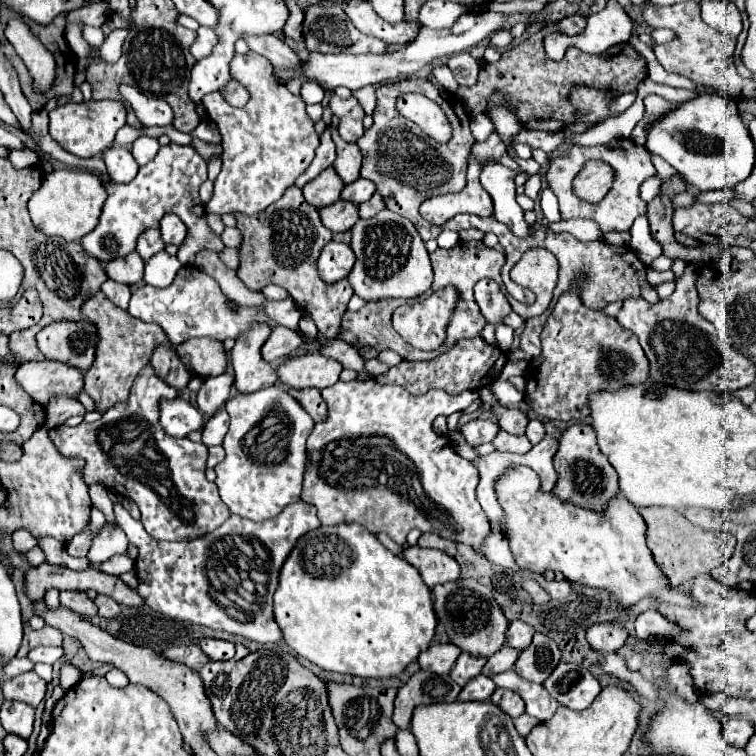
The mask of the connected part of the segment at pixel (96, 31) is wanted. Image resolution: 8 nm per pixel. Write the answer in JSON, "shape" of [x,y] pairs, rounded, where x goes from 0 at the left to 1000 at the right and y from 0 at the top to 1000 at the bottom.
{"shape":[[[118,33],[110,38],[110,49],[118,54],[120,62],[131,62],[136,57],[136,52],[139,52],[139,46],[136,46],[136,41],[131,36],[118,36]]]}

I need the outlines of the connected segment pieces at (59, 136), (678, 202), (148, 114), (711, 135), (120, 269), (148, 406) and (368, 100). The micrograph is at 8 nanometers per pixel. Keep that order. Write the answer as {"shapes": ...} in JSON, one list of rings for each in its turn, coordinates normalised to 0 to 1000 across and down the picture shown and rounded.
{"shapes":[[[[160,134],[86,136],[65,149],[65,176],[86,200],[102,208],[126,208],[147,194],[155,171],[165,165],[165,152],[168,147]]],[[[906,253],[906,255],[898,255],[898,258],[893,258],[890,261],[890,271],[893,274],[911,274],[911,271],[917,271],[919,269],[919,261],[925,258],[925,253]]],[[[159,112],[159,122],[164,131],[168,131],[181,152],[181,157],[192,165],[192,168],[200,168],[200,165],[210,165],[210,160],[216,160],[216,165],[224,165],[226,157],[229,157],[229,147],[226,142],[213,134],[213,131],[200,131],[200,128],[192,128],[187,126],[184,120],[180,120],[179,112]]],[[[922,126],[898,136],[856,168],[853,194],[893,221],[911,247],[943,253],[985,239],[999,216],[999,194],[975,147],[975,136],[946,126]]],[[[181,332],[171,335],[168,340],[157,340],[152,345],[142,345],[136,351],[136,356],[139,356],[139,361],[142,361],[144,369],[155,372],[155,366],[157,366],[157,372],[165,374],[165,377],[187,374],[187,369],[189,369],[189,353],[192,353],[192,348],[189,348],[189,343],[184,340]]],[[[194,480],[184,499],[179,499],[173,522],[165,533],[149,536],[142,541],[131,557],[126,560],[107,560],[102,565],[78,562],[73,567],[65,567],[65,581],[73,586],[75,597],[86,604],[107,604],[112,607],[112,618],[107,620],[107,631],[115,642],[136,639],[139,644],[147,644],[155,649],[155,642],[160,647],[160,655],[168,660],[176,660],[184,668],[187,676],[187,692],[192,702],[205,716],[253,716],[263,713],[279,702],[284,702],[298,687],[303,687],[303,673],[292,663],[287,642],[276,639],[271,634],[271,607],[274,607],[274,591],[269,586],[255,586],[250,581],[234,581],[221,578],[210,562],[210,528],[221,525],[229,528],[234,522],[234,515],[216,507],[200,480]]],[[[480,115],[480,118],[475,118],[475,120],[470,120],[467,123],[472,131],[475,131],[475,136],[480,139],[480,144],[483,144],[483,149],[485,152],[493,152],[493,147],[496,147],[496,139],[499,139],[499,128],[496,128],[496,115]]]]}

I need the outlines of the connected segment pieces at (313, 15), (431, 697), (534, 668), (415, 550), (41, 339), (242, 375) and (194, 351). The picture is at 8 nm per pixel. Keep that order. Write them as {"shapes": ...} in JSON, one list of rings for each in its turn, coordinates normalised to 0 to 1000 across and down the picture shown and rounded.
{"shapes":[[[[443,4],[409,9],[409,15],[403,17],[401,49],[403,49],[406,67],[419,67],[419,70],[467,70],[467,73],[515,70],[515,62],[507,54],[501,54],[499,49],[485,49],[485,46],[475,44],[475,38],[470,38],[470,33],[464,33],[464,25],[456,20],[456,15]]],[[[552,888],[528,914],[522,925],[520,956],[528,964],[538,964],[544,943],[552,933],[597,930],[604,925],[610,909],[594,893],[575,893],[567,888]]],[[[708,837],[702,853],[689,861],[681,877],[681,890],[705,903],[718,903],[739,880],[739,872],[742,861],[737,851],[724,840]]],[[[549,721],[549,724],[538,724],[533,734],[538,745],[544,745],[554,755],[557,766],[567,779],[573,779],[581,771],[607,766],[604,742],[581,726],[560,726]]],[[[115,422],[73,425],[49,440],[49,456],[60,475],[99,483],[107,491],[123,483],[128,451],[128,435]]],[[[337,430],[337,435],[313,448],[306,464],[306,480],[311,488],[311,515],[316,520],[327,522],[364,509],[366,493],[345,472],[345,459],[356,440],[358,435],[353,430]]],[[[253,448],[234,459],[234,467],[239,478],[247,483],[247,488],[263,499],[284,499],[298,493],[300,488],[300,470],[295,462],[295,454],[279,451],[279,448]]]]}

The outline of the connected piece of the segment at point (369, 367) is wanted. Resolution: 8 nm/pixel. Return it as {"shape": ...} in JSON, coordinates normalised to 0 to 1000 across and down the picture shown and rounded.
{"shape":[[[497,474],[484,478],[483,487],[485,492],[493,499],[507,495],[515,489],[513,483],[503,479]]]}

